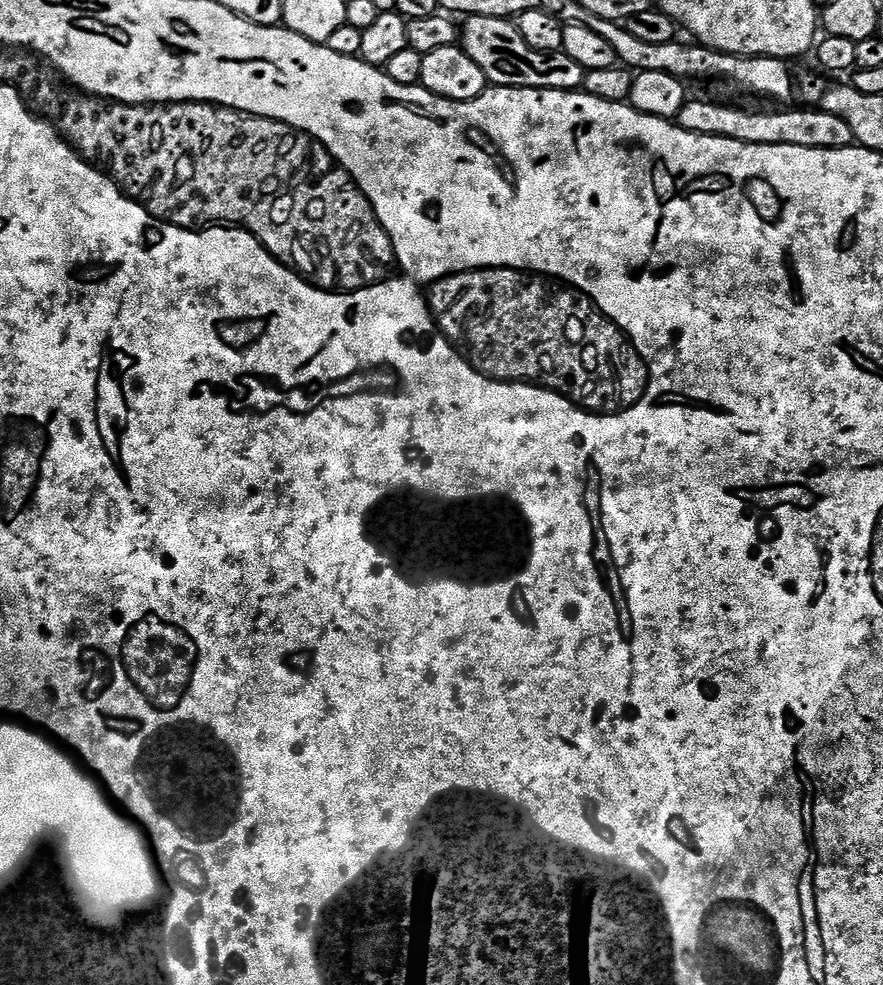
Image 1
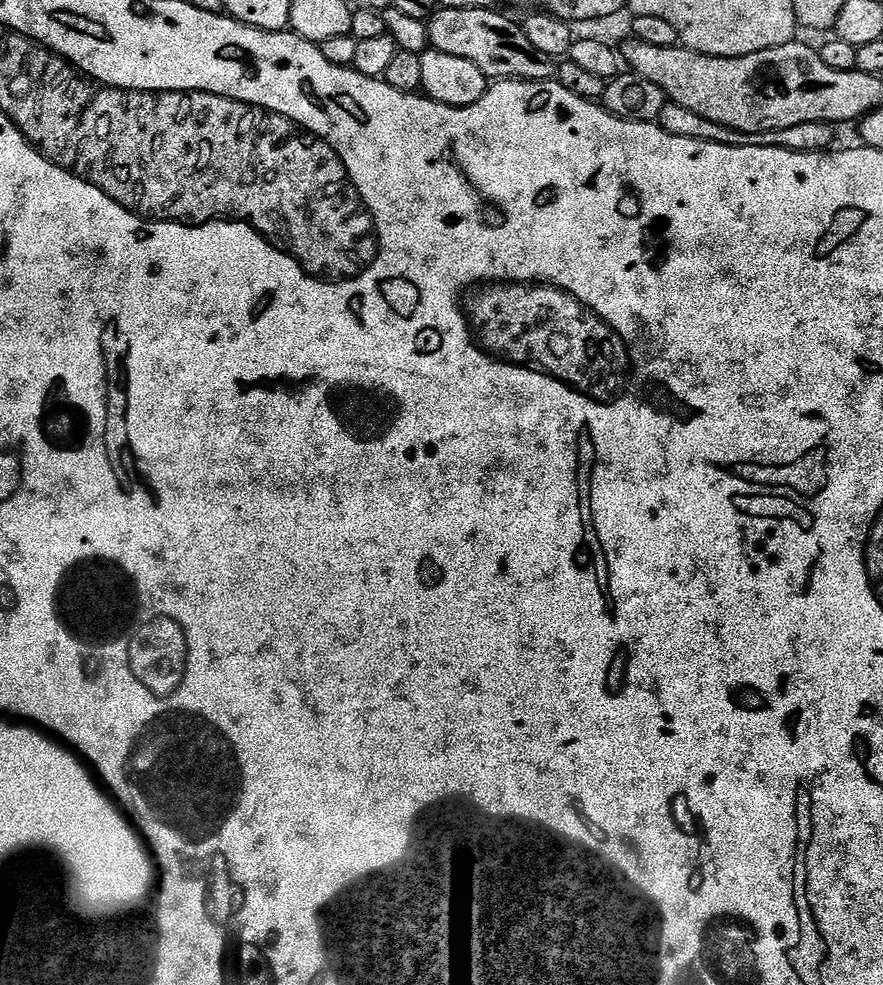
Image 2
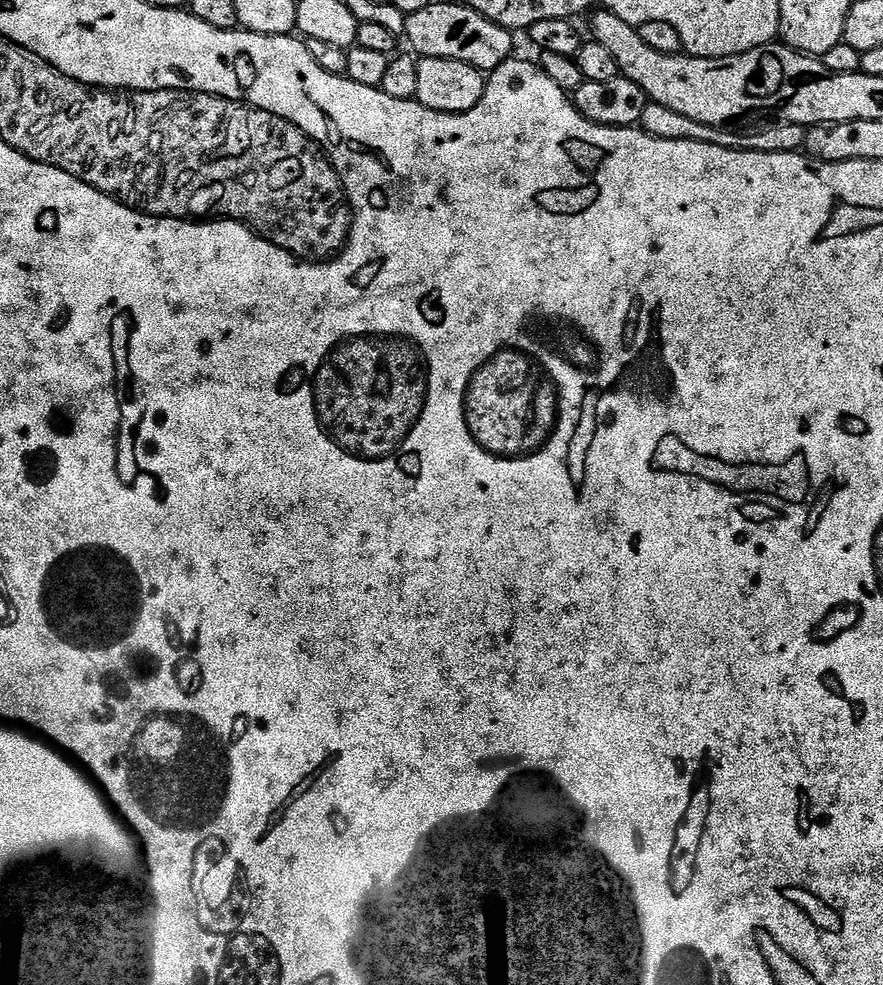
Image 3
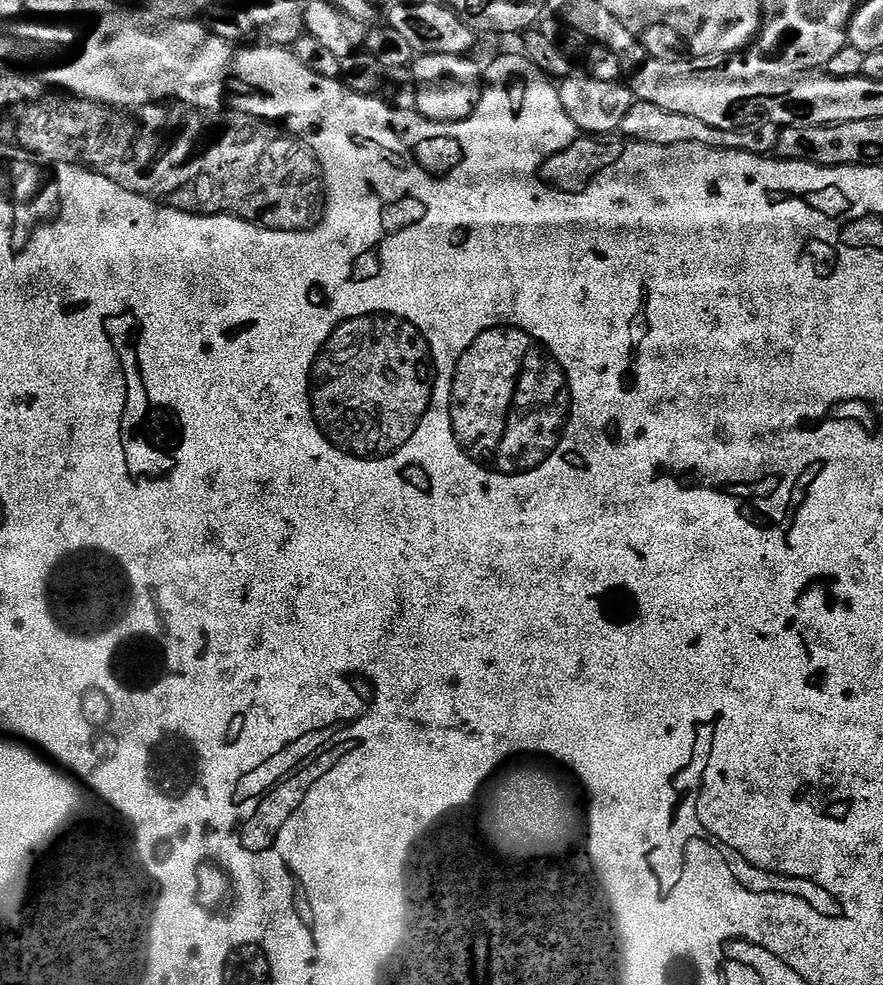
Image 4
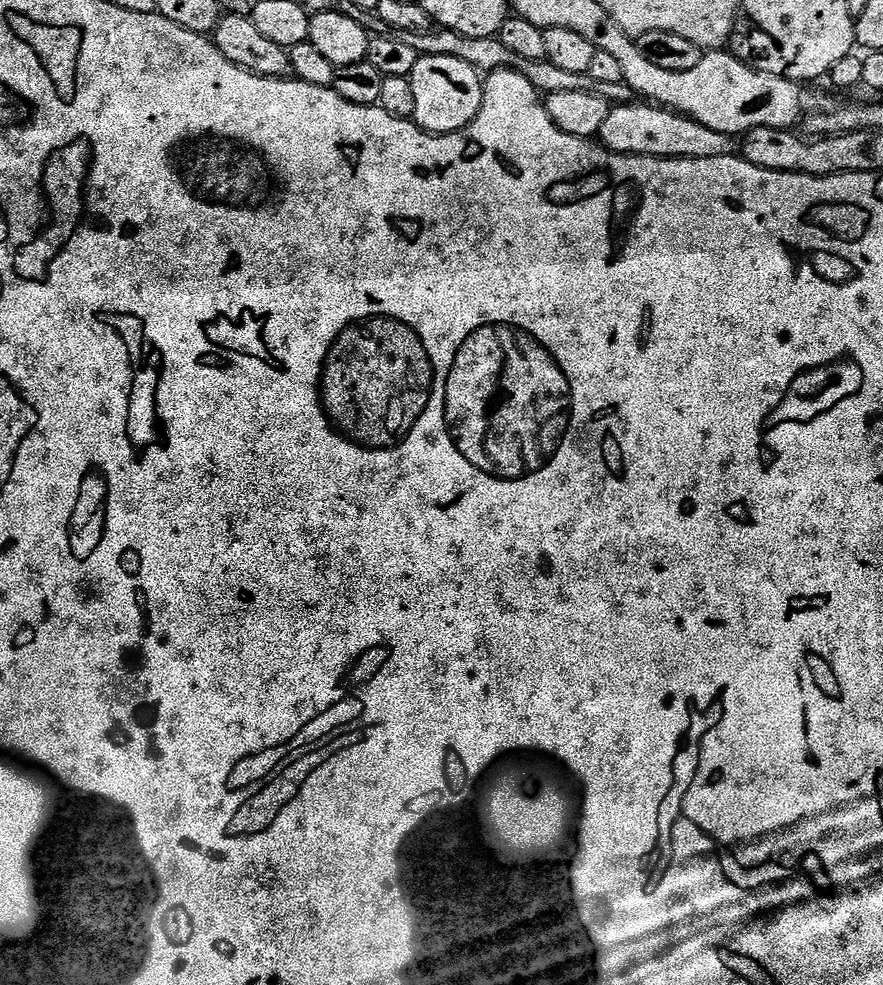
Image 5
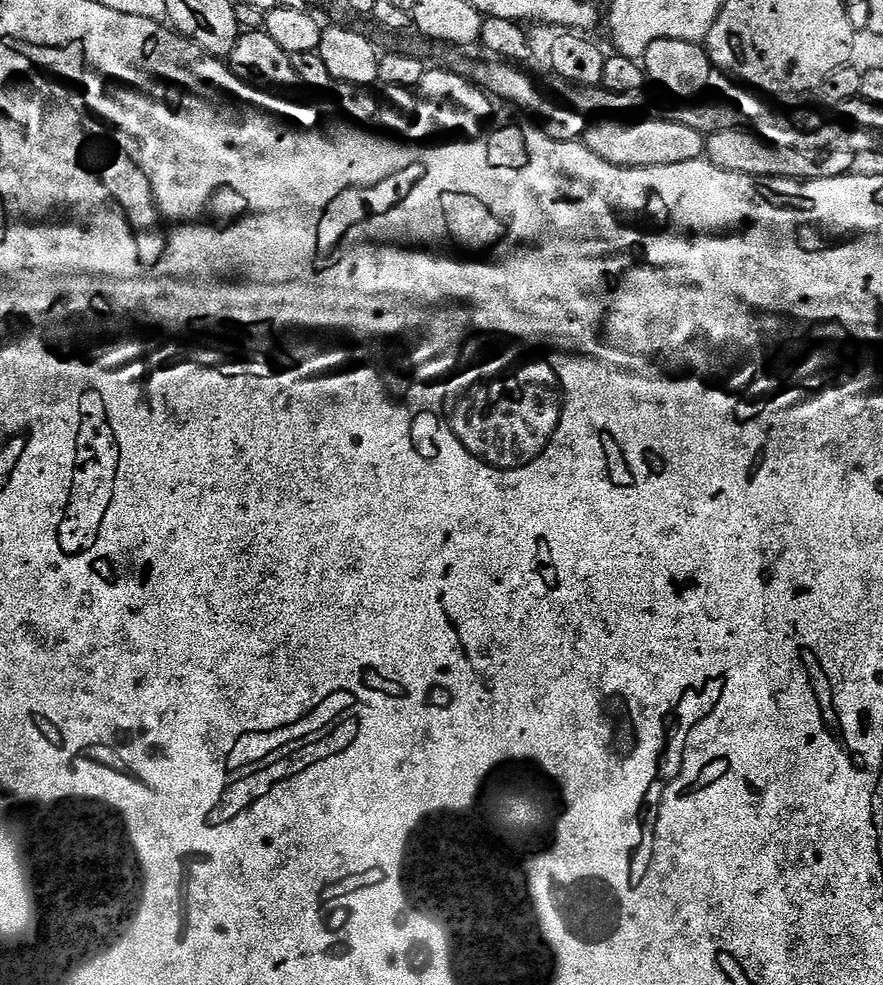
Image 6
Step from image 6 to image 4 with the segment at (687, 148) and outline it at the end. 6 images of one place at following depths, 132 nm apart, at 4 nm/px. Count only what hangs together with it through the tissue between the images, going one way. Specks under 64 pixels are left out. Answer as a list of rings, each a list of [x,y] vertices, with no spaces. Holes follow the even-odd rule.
[[[636,100],[630,106],[626,118],[622,118],[620,132],[629,140],[646,142],[654,146],[701,144],[711,148],[738,150],[739,152],[749,152],[755,156],[767,157],[776,151],[781,127],[770,119],[765,119],[763,123],[757,128],[748,128],[745,132],[740,132],[739,127],[718,130],[714,126],[706,126],[706,122],[698,122],[698,118],[690,118],[687,114],[670,114],[670,110],[661,110],[659,106],[654,106],[651,102]]]

